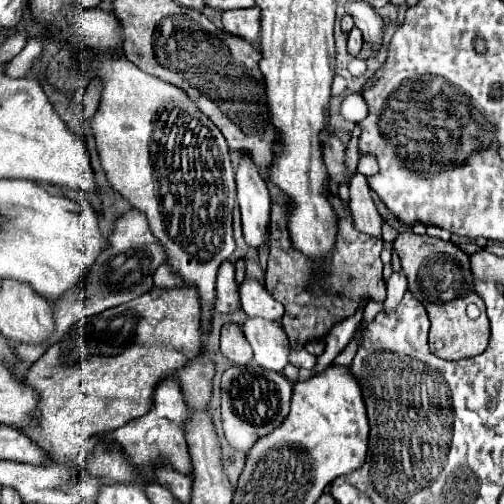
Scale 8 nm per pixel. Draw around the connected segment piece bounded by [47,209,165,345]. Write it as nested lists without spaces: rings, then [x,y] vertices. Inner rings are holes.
[[[127,211],[115,221],[115,229],[109,235],[109,245],[99,257],[95,259],[95,265],[91,265],[87,273],[87,281],[79,285],[79,289],[73,289],[67,293],[67,297],[61,297],[59,301],[53,301],[53,313],[55,313],[55,337],[47,339],[47,345],[57,343],[73,323],[87,315],[101,313],[105,309],[117,307],[125,301],[131,301],[133,297],[139,297],[147,293],[153,287],[153,273],[159,265],[165,263],[165,253],[159,241],[153,237],[147,225],[147,217],[143,217],[141,211]]]

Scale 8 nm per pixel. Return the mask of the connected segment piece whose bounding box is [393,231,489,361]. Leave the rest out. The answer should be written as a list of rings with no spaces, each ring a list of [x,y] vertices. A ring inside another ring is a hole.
[[[411,231],[399,233],[397,239],[393,241],[393,249],[397,251],[401,259],[401,267],[409,279],[409,291],[427,307],[429,319],[431,319],[431,331],[429,331],[429,345],[431,351],[437,357],[457,361],[465,357],[475,357],[485,351],[489,343],[489,321],[485,315],[485,305],[483,301],[475,295],[471,289],[473,273],[469,267],[469,257],[463,253],[457,245],[451,241],[441,241],[433,239],[429,235],[415,235]],[[467,305],[477,305],[481,309],[481,315],[471,321],[465,313]],[[437,339],[443,339],[445,345],[443,349],[433,349],[433,343]]]

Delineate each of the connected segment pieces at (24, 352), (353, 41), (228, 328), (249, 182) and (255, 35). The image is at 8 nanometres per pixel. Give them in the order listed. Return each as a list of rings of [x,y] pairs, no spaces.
[[[15,345],[15,353],[19,353],[19,357],[23,357],[23,361],[27,361],[27,367],[31,367],[45,351],[35,349],[35,345]]]
[[[353,27],[353,29],[351,29],[351,33],[349,33],[349,39],[347,39],[347,47],[349,47],[349,53],[351,53],[353,57],[357,57],[357,55],[359,55],[359,51],[361,51],[361,45],[363,45],[361,33],[357,31],[357,27]]]
[[[223,325],[221,329],[221,353],[235,361],[237,365],[245,365],[253,359],[251,345],[247,345],[247,339],[243,337],[243,331],[239,325]]]
[[[239,153],[239,159],[237,159],[237,201],[239,201],[239,207],[241,207],[243,237],[245,237],[247,245],[253,247],[253,249],[263,247],[269,239],[269,207],[271,207],[269,189],[267,189],[265,181],[261,179],[259,169],[251,161],[251,157],[243,155],[243,153]]]
[[[259,7],[235,9],[223,13],[223,27],[231,35],[243,37],[249,43],[259,41]]]

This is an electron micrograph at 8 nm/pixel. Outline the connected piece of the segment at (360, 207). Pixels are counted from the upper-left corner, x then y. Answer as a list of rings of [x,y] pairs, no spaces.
[[[355,173],[349,181],[349,209],[355,221],[355,227],[361,233],[381,237],[383,219],[371,199],[371,189],[367,185],[367,177]]]

